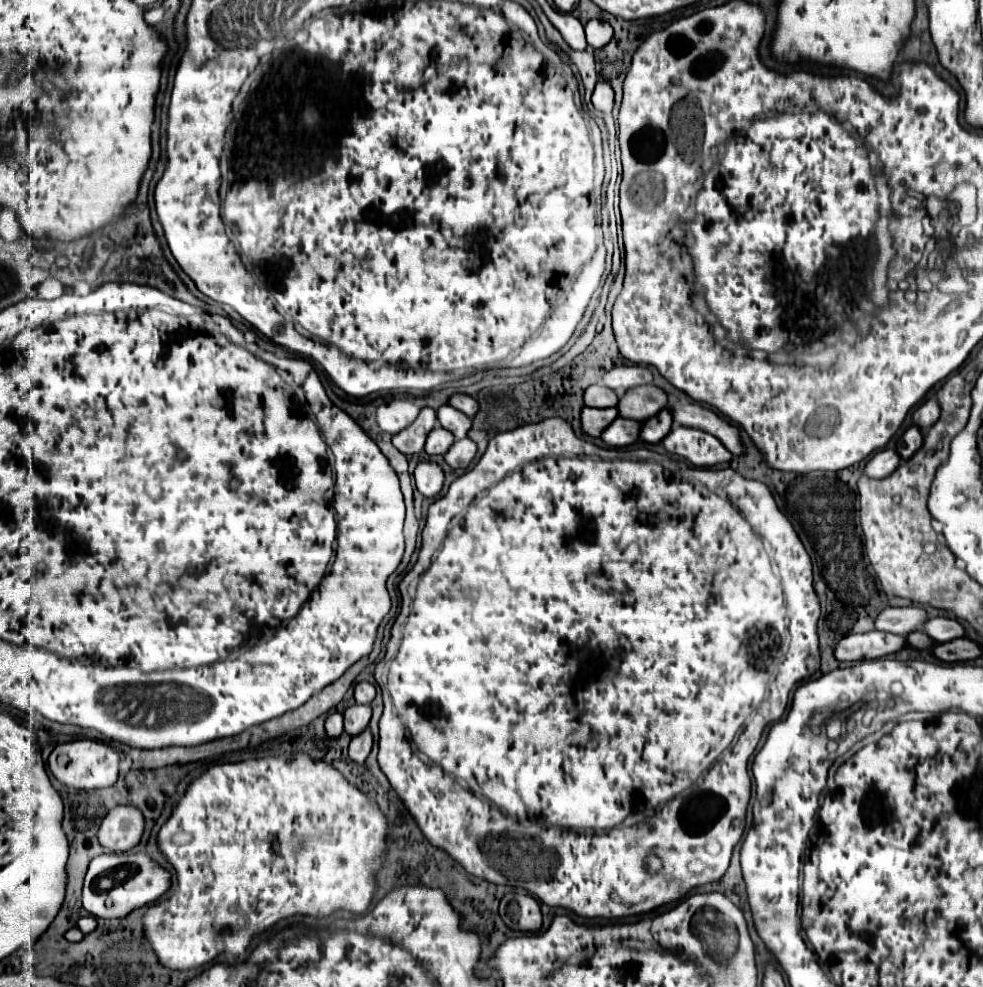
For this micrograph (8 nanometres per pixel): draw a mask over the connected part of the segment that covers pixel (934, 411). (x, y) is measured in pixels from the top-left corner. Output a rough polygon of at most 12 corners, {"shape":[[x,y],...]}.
{"shape":[[927,399],[915,413],[913,425],[931,429],[939,419],[941,407]]}

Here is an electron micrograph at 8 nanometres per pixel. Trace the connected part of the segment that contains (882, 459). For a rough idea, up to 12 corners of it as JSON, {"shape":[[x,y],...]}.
{"shape":[[881,449],[865,465],[873,479],[889,477],[899,467],[895,449]]}

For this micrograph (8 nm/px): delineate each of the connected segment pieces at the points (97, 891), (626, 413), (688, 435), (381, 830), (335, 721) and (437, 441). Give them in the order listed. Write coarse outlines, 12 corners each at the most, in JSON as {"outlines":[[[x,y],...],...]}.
{"outlines":[[[147,853],[89,863],[83,907],[127,917],[171,887]],[[657,385],[633,387],[619,415],[647,421],[667,405]],[[673,425],[661,443],[695,467],[729,463],[717,437]],[[301,753],[215,765],[159,831],[159,961],[361,915],[387,819]],[[331,713],[325,721],[327,737],[343,733],[343,715]],[[439,423],[431,429],[425,451],[447,453],[455,437]]]}

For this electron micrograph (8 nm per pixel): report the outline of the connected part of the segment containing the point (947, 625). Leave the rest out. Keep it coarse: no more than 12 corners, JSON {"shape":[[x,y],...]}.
{"shape":[[931,619],[923,631],[937,643],[965,637],[957,619]]}

